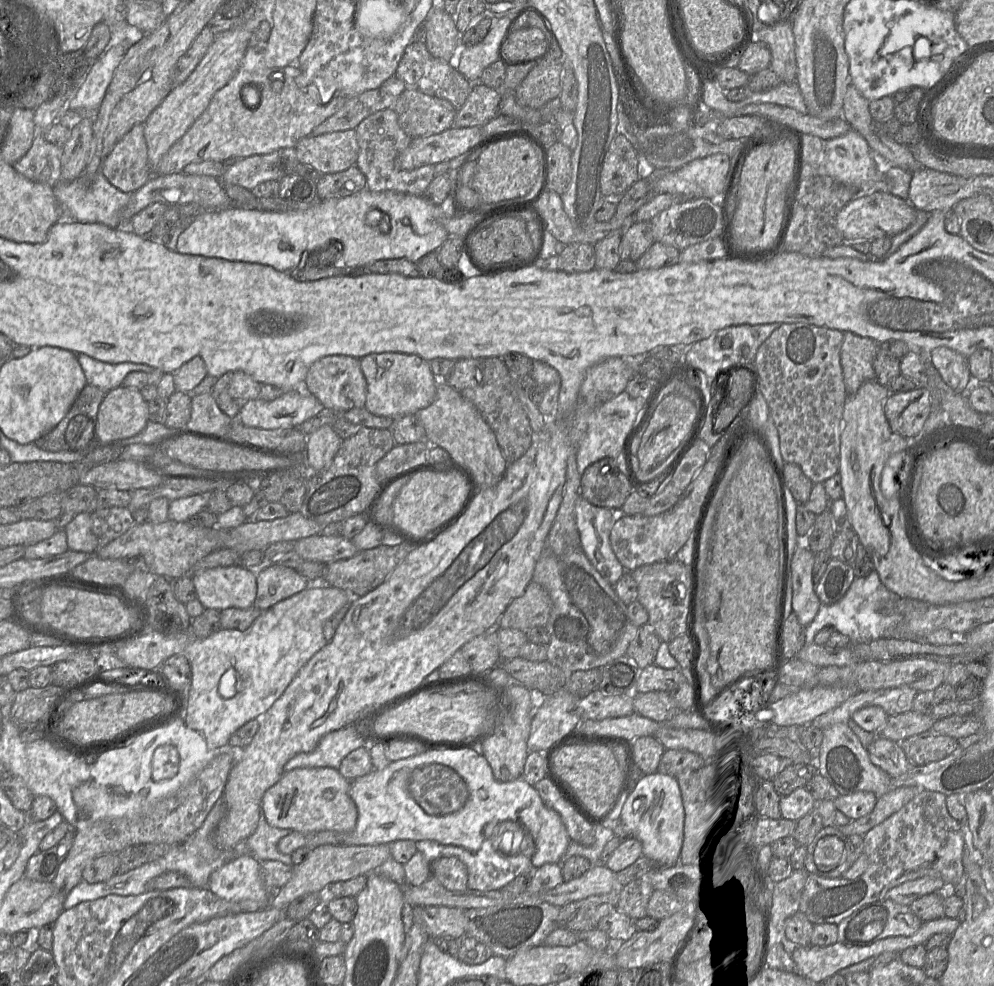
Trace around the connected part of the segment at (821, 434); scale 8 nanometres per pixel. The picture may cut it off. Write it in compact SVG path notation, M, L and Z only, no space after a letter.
M782 323L761 344L756 352L756 387L763 394L780 441L780 451L785 463L801 467L814 483L823 483L839 472L842 416L847 392L841 367L840 352L842 331L808 323Z

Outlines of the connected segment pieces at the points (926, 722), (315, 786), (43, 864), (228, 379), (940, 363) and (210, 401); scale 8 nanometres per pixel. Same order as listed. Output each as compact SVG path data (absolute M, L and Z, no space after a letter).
M912 709L889 716L881 729L881 735L894 742L901 742L910 736L930 731L935 721L931 714L922 714Z
M304 767L286 771L264 793L261 812L271 826L302 833L323 830L351 832L357 823L357 807L349 794L350 781L338 769Z
M70 827L58 844L31 856L27 862L24 876L35 881L53 882L61 863L72 847L76 831Z
M241 370L229 371L217 379L211 392L226 392L241 402L259 398L261 385Z
M944 346L933 349L930 354L944 382L955 392L966 394L971 379L967 358Z
M212 393L192 394L191 417L186 430L218 439L228 439L233 419L218 406Z

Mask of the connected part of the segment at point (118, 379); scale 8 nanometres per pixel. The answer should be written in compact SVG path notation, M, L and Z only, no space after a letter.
M75 353L85 374L87 385L100 388L108 392L122 385L124 378L131 372L142 371L150 375L151 383L156 384L158 377L162 375L160 370L146 364L123 362L111 364L94 359L83 353Z

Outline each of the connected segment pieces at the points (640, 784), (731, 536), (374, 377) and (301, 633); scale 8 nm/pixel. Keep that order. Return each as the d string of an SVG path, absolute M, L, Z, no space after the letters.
M655 772L644 775L630 788L624 803L617 830L635 837L642 844L642 855L652 860L658 867L670 868L680 861L684 840L685 811L681 791L675 777Z
M747 437L732 458L719 485L700 536L694 629L700 646L697 670L704 702L718 688L732 685L751 673L771 666L773 662L774 627L783 569L781 525L776 475L762 445L754 437Z
M399 352L371 353L360 358L361 370L367 382L365 408L378 416L399 418L415 414L435 399L438 379L429 361Z
M311 584L262 611L245 630L220 628L206 638L193 638L183 652L192 670L182 716L187 726L201 733L213 752L223 750L237 729L267 712L298 671L326 645L325 622L352 598L340 588Z

